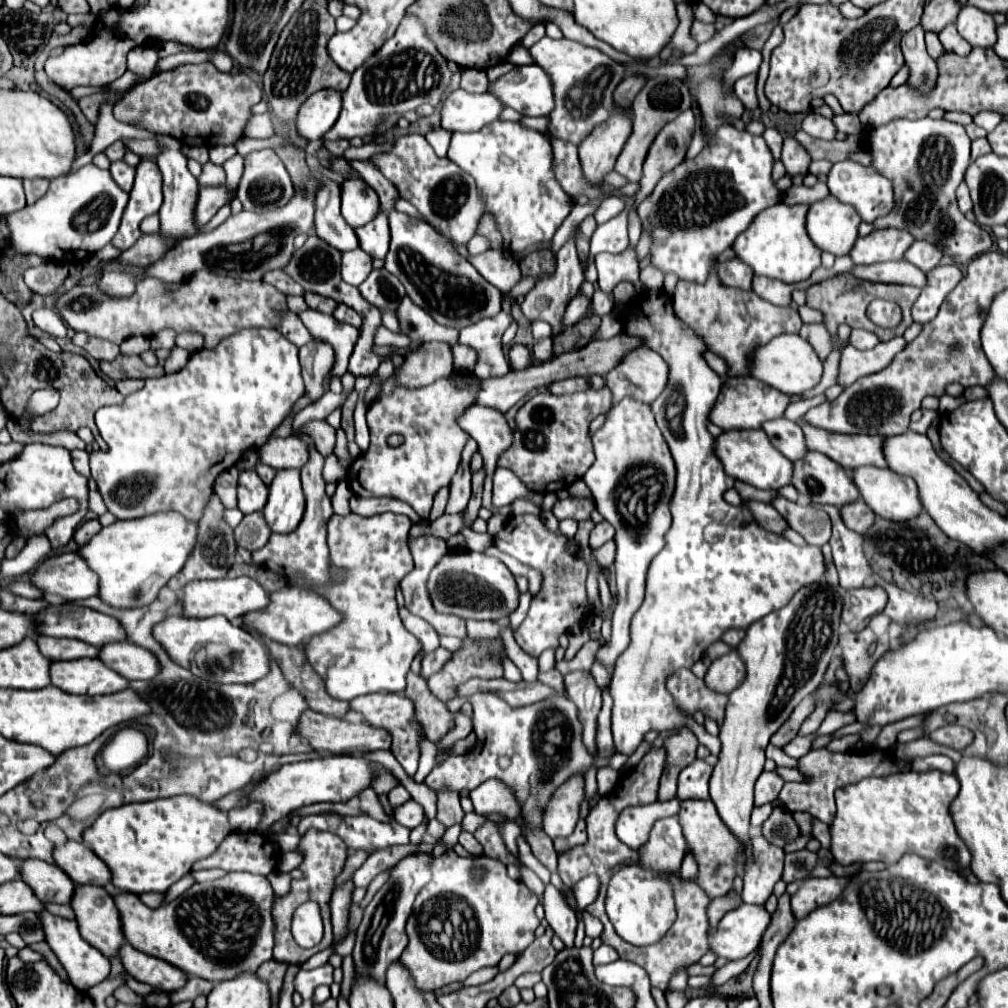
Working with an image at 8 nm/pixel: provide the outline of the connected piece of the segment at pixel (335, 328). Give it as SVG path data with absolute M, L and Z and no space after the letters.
M310 308L300 314L300 320L316 340L328 342L334 348L336 362L334 362L332 372L326 376L326 390L328 390L330 380L334 376L342 378L346 374L346 364L354 350L354 344L358 338L358 328L354 328L350 324L340 324L340 322L336 322L334 316L328 316L328 314L310 310Z

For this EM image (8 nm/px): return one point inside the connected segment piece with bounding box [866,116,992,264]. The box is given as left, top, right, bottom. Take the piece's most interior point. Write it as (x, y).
(925, 205)

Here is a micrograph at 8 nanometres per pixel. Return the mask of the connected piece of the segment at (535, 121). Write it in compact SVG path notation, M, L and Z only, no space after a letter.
M522 118L520 122L522 122L524 126L530 126L530 128L542 132L544 136L550 136L550 134L548 134L548 126L550 126L550 120L548 120L548 118Z

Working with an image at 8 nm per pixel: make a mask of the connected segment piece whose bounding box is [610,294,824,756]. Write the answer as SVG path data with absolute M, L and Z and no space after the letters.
M658 294L656 302L634 302L632 312L634 316L624 324L624 332L632 336L642 336L646 346L660 352L662 358L670 366L670 380L666 390L652 402L652 412L656 422L670 446L670 452L676 462L676 492L670 502L672 512L672 526L666 534L664 550L652 560L646 580L646 598L640 610L632 618L630 626L630 646L622 652L616 662L616 670L612 674L612 734L614 734L614 748L620 754L634 754L634 750L644 742L644 736L654 728L672 728L672 724L688 724L700 742L708 746L711 754L717 756L720 750L718 736L709 734L696 720L682 718L674 708L674 698L666 690L664 682L666 676L678 668L690 668L704 656L706 644L720 640L720 636L728 628L748 628L752 622L764 618L770 612L780 610L788 604L790 596L804 584L816 582L824 578L824 554L818 546L796 546L786 538L766 532L760 528L748 508L730 506L722 494L732 488L734 480L724 472L720 458L716 456L716 438L708 432L710 410L720 394L722 378L708 368L702 358L706 350L704 342L686 326L682 324L672 308L672 300L666 294Z

